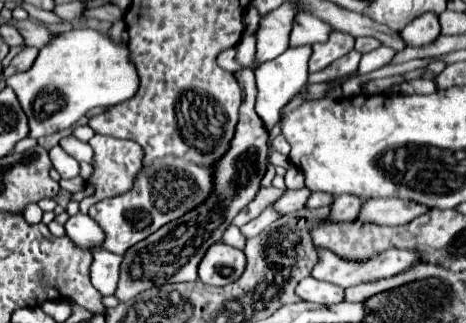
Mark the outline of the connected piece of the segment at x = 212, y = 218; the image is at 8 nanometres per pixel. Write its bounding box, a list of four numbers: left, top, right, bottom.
[115,69,269,301]

